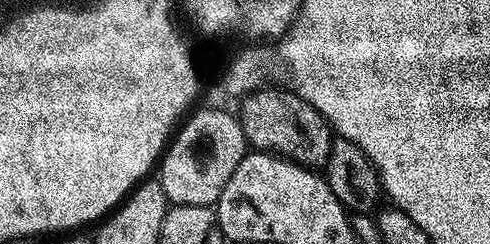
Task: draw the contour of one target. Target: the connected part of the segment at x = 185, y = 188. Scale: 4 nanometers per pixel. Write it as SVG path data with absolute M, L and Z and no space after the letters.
M201 109L191 117L176 130L175 136L168 142L159 161L159 180L166 199L173 205L213 207L216 206L219 195L223 195L227 179L235 175L235 167L239 167L246 155L245 132L234 114L232 117L221 109Z

